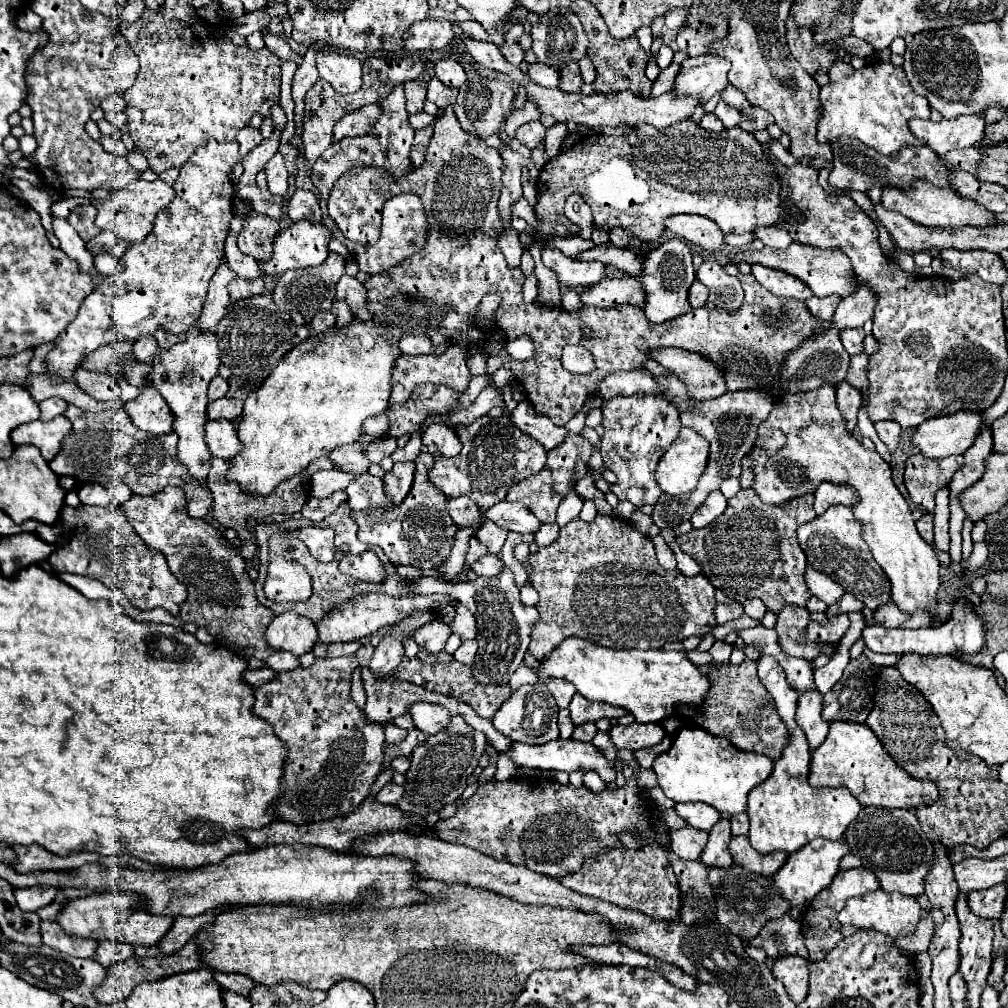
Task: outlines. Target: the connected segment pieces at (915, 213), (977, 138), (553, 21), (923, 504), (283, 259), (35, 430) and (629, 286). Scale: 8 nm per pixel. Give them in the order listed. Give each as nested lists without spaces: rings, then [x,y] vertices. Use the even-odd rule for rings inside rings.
[[[916,181],[912,193],[918,193],[918,199],[914,199],[906,191],[900,191],[894,187],[884,187],[882,205],[888,211],[902,213],[904,217],[908,217],[924,227],[952,227],[952,229],[956,229],[956,227],[964,227],[964,225],[974,225],[974,227],[994,225],[994,213],[986,211],[982,205],[974,203],[972,199],[966,199],[966,197],[960,197],[958,193],[952,193],[950,189],[934,187],[928,181]]]
[[[960,115],[956,119],[942,119],[940,123],[912,119],[908,121],[910,133],[924,141],[934,153],[946,155],[954,149],[968,149],[982,141],[984,137],[984,117],[982,115]]]
[[[562,9],[548,11],[546,15],[540,17],[540,23],[536,27],[532,27],[530,35],[532,35],[532,51],[538,55],[540,63],[562,69],[570,61],[580,61],[580,59],[586,57],[588,37],[584,33],[580,19],[570,11],[562,11]]]
[[[922,453],[908,457],[904,481],[910,499],[920,505],[922,511],[934,511],[936,491],[948,487],[954,473],[964,465],[964,457],[928,459]]]
[[[298,221],[282,231],[274,241],[274,253],[260,269],[266,275],[282,275],[288,269],[304,269],[322,265],[328,257],[332,231],[322,223]]]
[[[60,415],[52,421],[32,421],[28,425],[16,427],[12,431],[12,441],[14,445],[32,443],[40,449],[46,461],[52,461],[56,453],[60,453],[60,445],[64,437],[68,437],[68,433],[72,433],[72,423],[68,421],[68,417]]]
[[[634,277],[602,279],[596,285],[586,287],[580,293],[580,299],[584,305],[592,305],[592,307],[618,307],[624,303],[642,307],[644,291]]]

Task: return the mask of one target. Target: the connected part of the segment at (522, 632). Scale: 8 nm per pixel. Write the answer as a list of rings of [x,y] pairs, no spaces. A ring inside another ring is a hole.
[[[504,569],[500,575],[490,579],[476,579],[476,581],[445,582],[433,577],[422,579],[410,579],[406,581],[408,587],[417,595],[448,594],[456,597],[458,603],[468,607],[478,625],[478,655],[472,665],[474,677],[480,683],[508,683],[512,669],[520,665],[524,653],[528,651],[528,637],[538,621],[538,609],[524,605],[520,601],[520,593],[514,585],[514,577],[508,569]]]

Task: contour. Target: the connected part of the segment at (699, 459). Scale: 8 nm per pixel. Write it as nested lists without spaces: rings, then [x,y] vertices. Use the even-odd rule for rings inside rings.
[[[682,427],[670,449],[660,457],[656,467],[656,483],[664,493],[680,495],[690,493],[700,473],[706,467],[708,441],[696,431]]]

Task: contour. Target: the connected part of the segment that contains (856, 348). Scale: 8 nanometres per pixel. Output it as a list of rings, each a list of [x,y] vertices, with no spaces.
[[[844,329],[840,333],[840,339],[842,339],[842,345],[844,349],[850,353],[850,355],[858,355],[864,351],[864,329]]]

